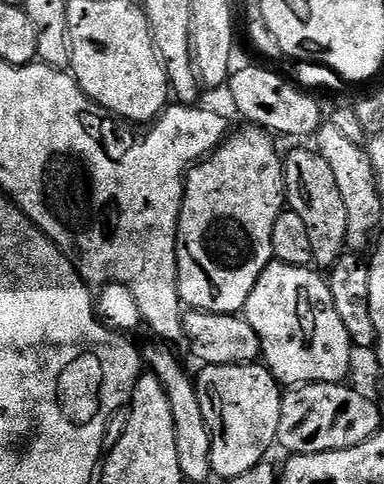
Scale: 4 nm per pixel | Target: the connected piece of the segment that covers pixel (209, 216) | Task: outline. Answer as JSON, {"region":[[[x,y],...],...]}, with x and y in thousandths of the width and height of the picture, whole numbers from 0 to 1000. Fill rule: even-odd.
{"region":[[[630,262],[622,275],[602,273],[589,289],[542,324],[526,326],[484,360],[484,393],[474,405],[469,452],[464,455],[464,616],[474,620],[487,640],[516,640],[542,647],[628,649],[646,626],[646,610],[656,610],[656,593],[677,576],[677,568],[716,537],[708,519],[708,469],[719,469],[719,452],[740,436],[747,421],[745,362],[740,333],[724,324],[724,308],[714,302],[716,285],[688,267],[669,262]]]}

